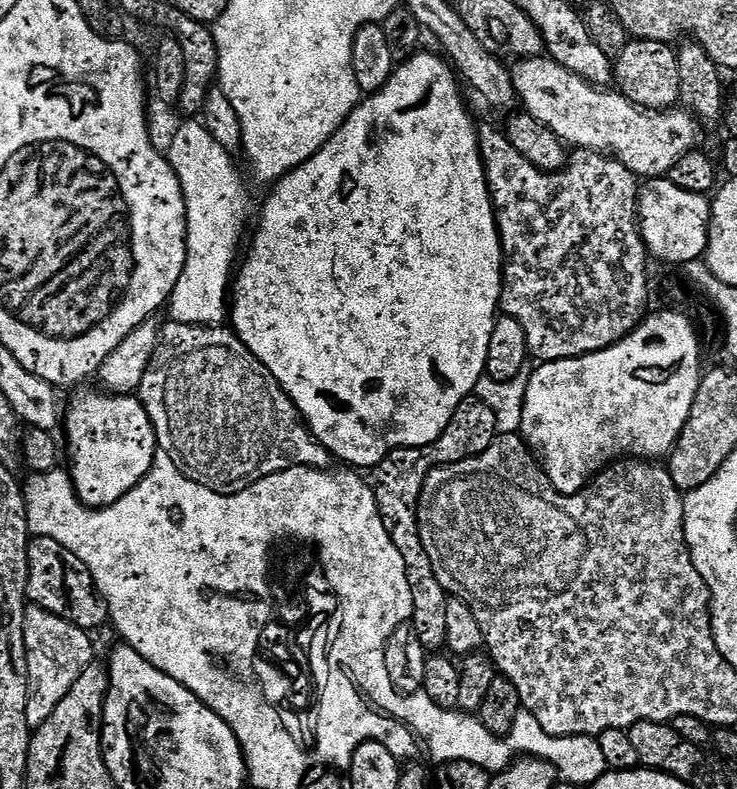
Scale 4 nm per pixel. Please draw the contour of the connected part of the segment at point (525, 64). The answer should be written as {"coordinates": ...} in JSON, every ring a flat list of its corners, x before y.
{"coordinates":[[544,54,520,58,513,64,516,65,511,65,510,68,512,82,523,111,538,118,542,126,550,126,550,130,554,130,554,134,558,134,558,138,573,149,588,148,592,152,603,152,605,156,613,156,638,178,667,177,674,162,678,162,686,154,697,151,699,144,696,143,700,140,701,121,683,107,663,110,640,108,627,100,619,90,591,84,589,80,583,80,581,76,566,70,566,66,554,62]]}

